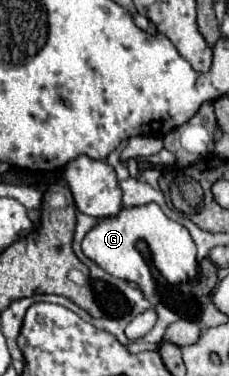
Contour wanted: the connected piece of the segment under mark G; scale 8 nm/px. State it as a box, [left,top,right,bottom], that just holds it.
[83,203,199,299]

